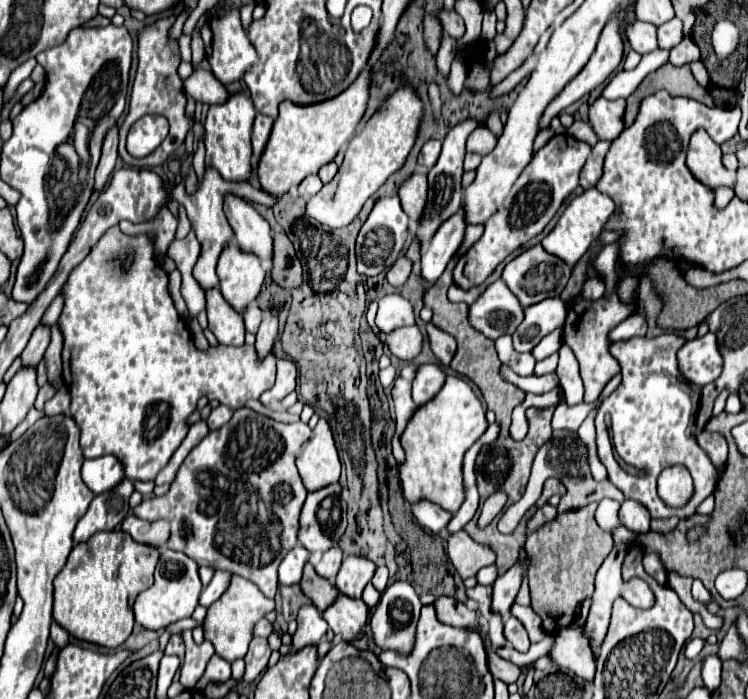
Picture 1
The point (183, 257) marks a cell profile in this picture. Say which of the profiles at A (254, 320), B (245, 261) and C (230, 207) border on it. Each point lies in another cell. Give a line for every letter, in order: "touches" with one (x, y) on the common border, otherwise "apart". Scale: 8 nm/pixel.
A: apart
B: apart
C: apart

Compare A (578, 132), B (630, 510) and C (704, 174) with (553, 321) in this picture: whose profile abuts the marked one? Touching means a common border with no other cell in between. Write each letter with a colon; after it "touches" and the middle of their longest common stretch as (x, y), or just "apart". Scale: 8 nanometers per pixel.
A: apart
B: apart
C: apart

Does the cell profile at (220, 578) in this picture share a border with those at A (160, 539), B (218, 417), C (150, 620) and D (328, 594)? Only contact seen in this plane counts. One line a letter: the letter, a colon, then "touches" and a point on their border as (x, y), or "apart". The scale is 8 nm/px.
A: apart
B: apart
C: touches (199, 595)
D: apart

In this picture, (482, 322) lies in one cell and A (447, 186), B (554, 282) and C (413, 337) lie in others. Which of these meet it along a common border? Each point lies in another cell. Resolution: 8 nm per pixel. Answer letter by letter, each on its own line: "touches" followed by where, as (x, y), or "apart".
A: apart
B: touches (513, 293)
C: apart

